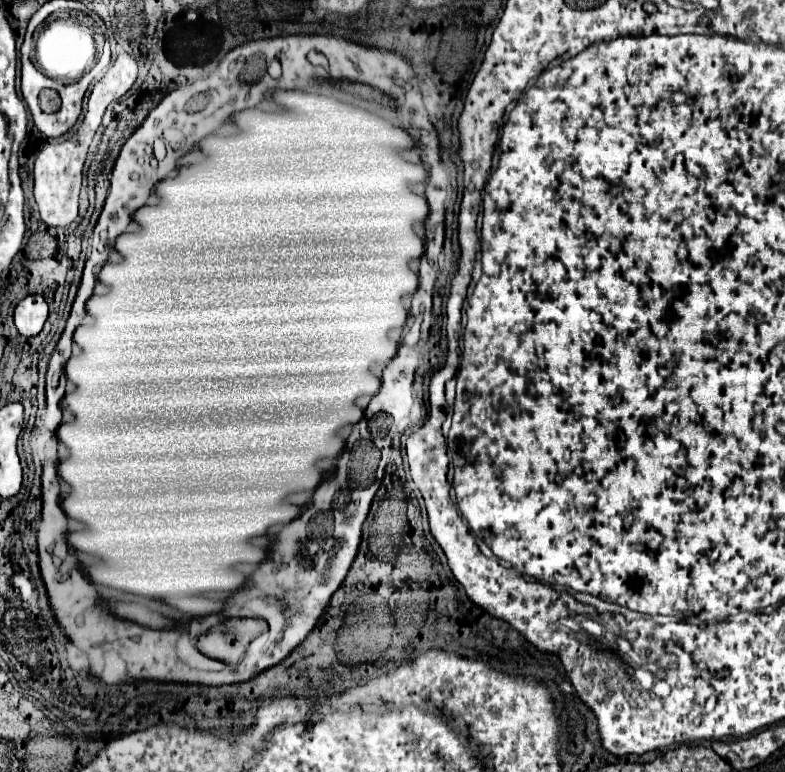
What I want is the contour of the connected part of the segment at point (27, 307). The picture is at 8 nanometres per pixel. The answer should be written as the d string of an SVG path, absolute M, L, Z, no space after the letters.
M26 296L14 310L14 322L24 338L38 336L48 318L48 304L42 296Z

